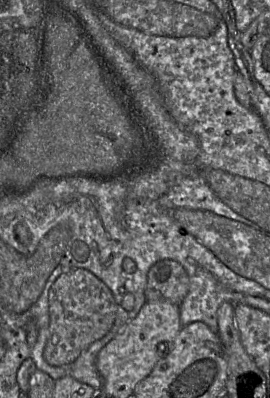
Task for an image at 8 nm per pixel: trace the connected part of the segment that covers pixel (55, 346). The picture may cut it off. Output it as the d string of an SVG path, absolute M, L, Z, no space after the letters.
M86 269L61 274L49 291L50 327L44 359L52 366L70 366L93 342L112 328L116 303L111 290Z

